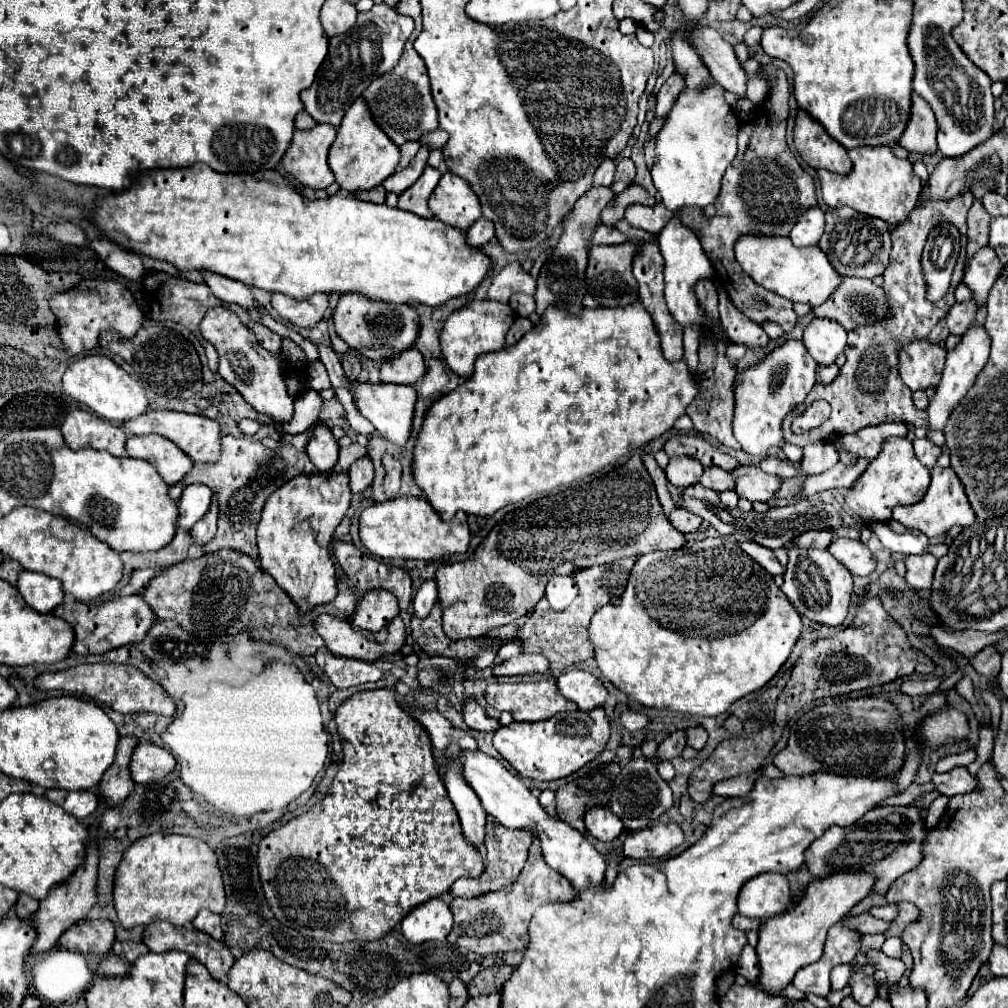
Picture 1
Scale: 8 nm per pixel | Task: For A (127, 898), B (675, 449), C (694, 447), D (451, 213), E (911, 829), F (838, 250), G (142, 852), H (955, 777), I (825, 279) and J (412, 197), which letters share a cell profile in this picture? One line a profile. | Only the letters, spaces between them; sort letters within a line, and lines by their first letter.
A G
B C
D
E
F
H
I
J

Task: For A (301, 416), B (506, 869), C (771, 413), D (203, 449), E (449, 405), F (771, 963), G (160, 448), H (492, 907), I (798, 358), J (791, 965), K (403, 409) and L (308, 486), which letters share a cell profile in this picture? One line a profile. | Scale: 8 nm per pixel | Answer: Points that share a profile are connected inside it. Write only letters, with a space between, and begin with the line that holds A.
A
B
C I
D
E
F J
G
H
K
L

